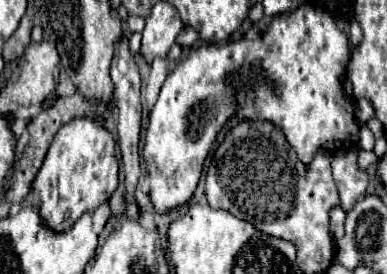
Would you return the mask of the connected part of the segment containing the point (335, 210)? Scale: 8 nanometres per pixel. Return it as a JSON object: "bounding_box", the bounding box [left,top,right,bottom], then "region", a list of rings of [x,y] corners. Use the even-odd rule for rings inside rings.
{"bounding_box":[330,206,346,238],"region":[[[332,206],[330,208],[330,232],[334,238],[340,238],[344,232],[344,218],[346,212],[342,210],[342,206]]]}

